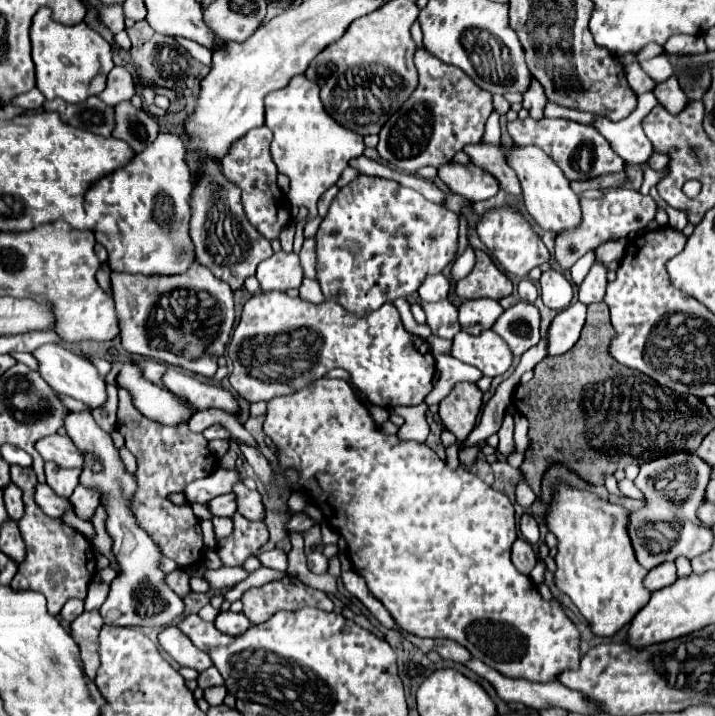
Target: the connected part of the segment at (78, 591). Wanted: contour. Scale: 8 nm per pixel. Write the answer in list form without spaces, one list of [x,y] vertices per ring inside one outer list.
[[[11,465],[11,481],[23,491],[23,501],[25,501],[25,515],[19,521],[19,531],[21,537],[27,545],[27,559],[19,565],[19,571],[15,579],[11,581],[11,589],[15,591],[39,591],[47,599],[47,609],[51,615],[57,615],[61,607],[77,597],[85,599],[87,587],[97,571],[97,559],[95,559],[95,549],[87,537],[81,533],[75,533],[69,525],[63,525],[63,521],[47,517],[39,505],[35,505],[35,485],[37,477],[31,467],[19,467]]]

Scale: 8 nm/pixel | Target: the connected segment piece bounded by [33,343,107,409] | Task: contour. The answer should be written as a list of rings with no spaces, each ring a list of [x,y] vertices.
[[[47,343],[47,345],[39,347],[33,355],[39,361],[39,373],[41,373],[41,377],[57,393],[69,395],[69,397],[85,403],[89,409],[97,409],[97,407],[101,407],[107,401],[105,381],[103,381],[103,377],[97,373],[97,369],[87,359],[81,359],[79,355],[75,355],[69,349],[65,349],[63,345],[55,345],[55,343]]]

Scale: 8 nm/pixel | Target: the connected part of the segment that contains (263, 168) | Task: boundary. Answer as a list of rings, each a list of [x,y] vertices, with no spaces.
[[[266,125],[251,129],[245,137],[235,141],[235,145],[227,153],[227,157],[221,159],[221,165],[223,165],[225,177],[241,187],[241,191],[243,191],[241,201],[243,201],[243,207],[245,207],[245,213],[247,213],[251,225],[255,229],[259,229],[259,233],[271,241],[271,239],[277,239],[279,231],[289,223],[291,205],[289,205],[285,193],[277,187],[275,163],[271,159],[269,145],[271,145],[271,130]]]

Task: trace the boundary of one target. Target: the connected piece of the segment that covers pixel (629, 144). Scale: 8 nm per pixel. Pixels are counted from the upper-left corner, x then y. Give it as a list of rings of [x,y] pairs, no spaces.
[[[652,92],[644,93],[637,99],[637,109],[623,121],[613,123],[605,117],[597,117],[591,127],[603,133],[611,149],[615,149],[615,153],[627,165],[643,165],[653,153],[653,145],[643,133],[642,120],[657,104],[658,101]]]

